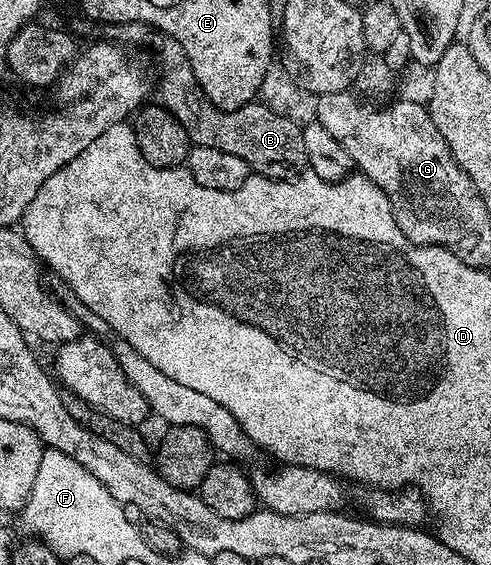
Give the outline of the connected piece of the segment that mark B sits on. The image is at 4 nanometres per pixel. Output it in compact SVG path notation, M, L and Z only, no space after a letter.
M127 22L126 24L106 24L103 31L105 31L104 39L109 42L116 42L122 46L133 46L129 44L150 44L151 47L157 51L157 64L161 67L161 81L156 81L155 84L155 96L159 101L162 108L166 108L170 114L173 115L174 120L184 128L185 133L189 135L190 145L197 145L199 147L211 147L216 150L223 150L224 153L228 153L234 156L235 159L243 159L245 163L249 164L250 169L258 176L266 176L268 180L296 180L302 172L309 168L309 159L307 158L307 146L303 146L303 134L301 133L302 125L296 124L290 118L284 117L283 114L277 114L276 112L269 110L267 106L263 106L256 102L251 104L244 104L242 108L236 108L230 112L224 112L219 106L215 106L211 102L211 98L207 98L207 94L203 94L203 90L199 86L199 82L195 78L193 73L193 63L189 61L189 55L183 50L183 46L179 46L179 42L175 42L175 38L170 32L158 32L155 31L150 24L144 24L143 22Z

